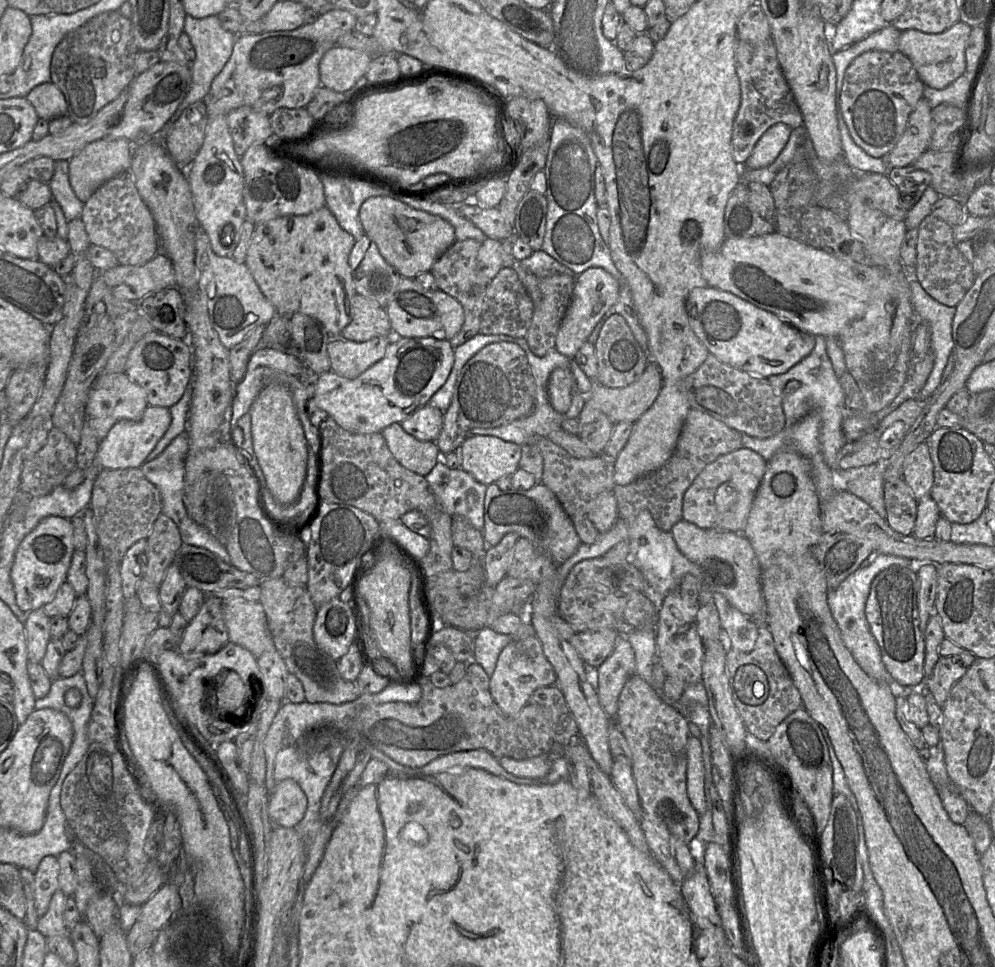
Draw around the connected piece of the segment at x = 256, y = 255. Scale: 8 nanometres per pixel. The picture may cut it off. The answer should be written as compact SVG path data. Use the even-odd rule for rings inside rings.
M323 206L309 214L282 216L255 225L244 263L277 314L290 316L302 313L311 316L320 321L332 337L340 337L351 321L352 299L356 294L349 265L349 255L355 242L355 238L339 225L327 206Z

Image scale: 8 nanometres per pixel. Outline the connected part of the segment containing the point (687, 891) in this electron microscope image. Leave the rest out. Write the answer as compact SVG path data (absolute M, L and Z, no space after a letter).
M697 864L695 870L679 884L679 888L698 930L722 928L718 906L711 895L702 865Z

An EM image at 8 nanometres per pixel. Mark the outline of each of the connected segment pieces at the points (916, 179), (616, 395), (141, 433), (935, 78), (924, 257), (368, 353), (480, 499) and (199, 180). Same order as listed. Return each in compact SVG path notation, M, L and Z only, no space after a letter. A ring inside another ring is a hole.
M914 166L891 168L888 177L898 190L902 205L907 210L918 202L932 180L927 171Z
M649 361L641 377L623 388L596 384L587 395L592 406L601 410L613 424L636 422L654 403L662 387L659 366Z
M147 405L140 420L118 421L99 442L95 455L95 464L105 469L141 468L145 458L153 449L157 441L167 430L171 422L169 408Z
M961 21L937 34L908 29L901 32L899 51L911 61L925 86L941 90L966 72L965 50L971 29L972 27Z
M932 214L920 223L916 244L914 277L923 289L939 303L955 307L975 280L972 265L965 259L953 239L953 227Z
M391 334L364 342L332 338L327 346L331 370L344 378L355 379L385 356L390 342Z
M443 461L437 462L425 478L445 512L461 516L483 531L488 485L478 482L462 468L447 467Z
M217 115L208 119L203 144L186 170L198 224L207 234L213 252L220 257L231 257L240 239L241 226L246 220L241 157L235 153L226 116ZM226 225L233 226L234 234L231 244L223 247L220 231Z

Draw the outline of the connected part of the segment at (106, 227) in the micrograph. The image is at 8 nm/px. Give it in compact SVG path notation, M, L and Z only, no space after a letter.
M129 170L102 184L83 204L80 218L90 245L110 250L119 265L143 265L159 252L154 219L141 199Z

